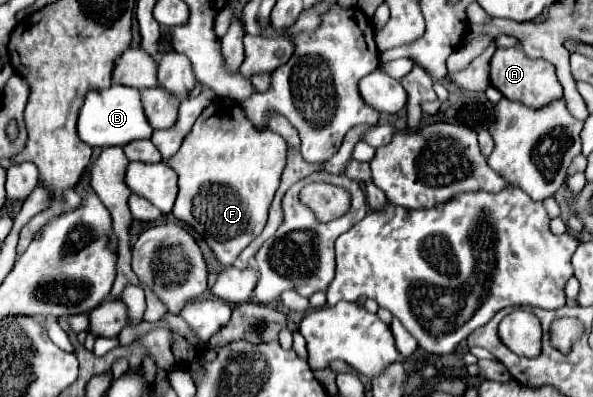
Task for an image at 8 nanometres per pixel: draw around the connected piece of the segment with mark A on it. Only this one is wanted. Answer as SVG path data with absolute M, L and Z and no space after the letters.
M498 48L490 60L490 82L508 100L522 102L528 108L544 108L562 98L562 84L556 78L556 70L546 60L528 58L522 48Z

